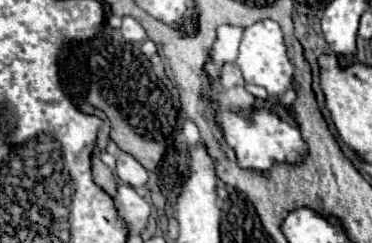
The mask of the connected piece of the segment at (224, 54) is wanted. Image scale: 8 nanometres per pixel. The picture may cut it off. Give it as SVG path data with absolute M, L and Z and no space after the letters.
M221 26L217 30L217 40L213 44L213 52L211 52L211 62L205 66L205 70L217 78L219 76L219 66L225 62L235 62L237 58L237 48L241 42L243 30L235 28L235 26Z

